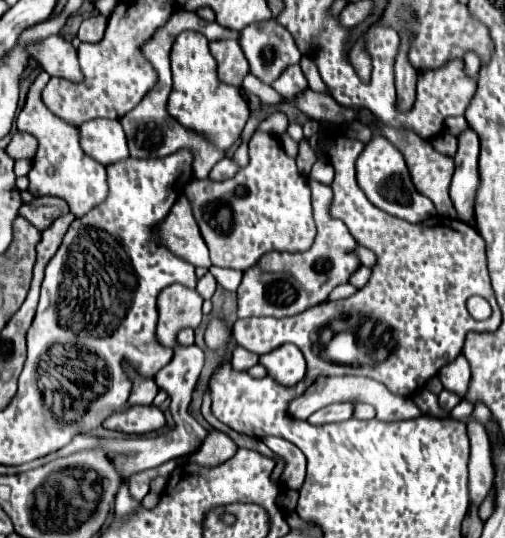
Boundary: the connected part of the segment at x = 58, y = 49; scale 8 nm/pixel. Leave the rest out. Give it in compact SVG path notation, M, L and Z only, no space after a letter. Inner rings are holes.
M49 36L43 42L31 46L29 50L49 76L65 78L71 82L79 82L83 78L77 62L77 50L61 36Z

